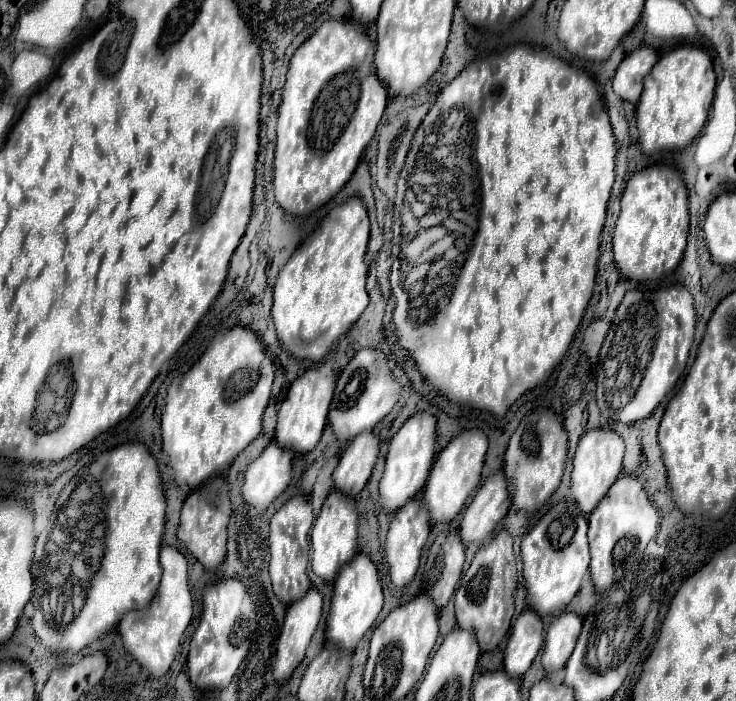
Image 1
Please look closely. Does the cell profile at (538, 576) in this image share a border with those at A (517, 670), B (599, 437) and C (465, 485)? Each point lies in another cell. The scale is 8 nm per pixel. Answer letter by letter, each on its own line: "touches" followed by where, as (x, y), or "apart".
A: touches (535, 612)
B: touches (580, 508)
C: apart

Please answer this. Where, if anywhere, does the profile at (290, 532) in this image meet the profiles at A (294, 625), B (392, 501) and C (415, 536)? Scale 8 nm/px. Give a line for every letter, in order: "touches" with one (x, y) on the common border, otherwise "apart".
A: touches (300, 598)
B: apart
C: apart

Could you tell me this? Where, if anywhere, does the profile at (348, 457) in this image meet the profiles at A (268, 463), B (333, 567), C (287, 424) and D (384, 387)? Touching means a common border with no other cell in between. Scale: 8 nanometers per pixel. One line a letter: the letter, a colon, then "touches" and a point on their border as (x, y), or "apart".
A: apart
B: touches (344, 494)
C: apart
D: touches (361, 433)

